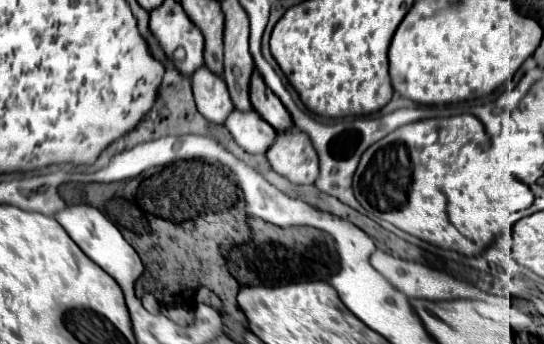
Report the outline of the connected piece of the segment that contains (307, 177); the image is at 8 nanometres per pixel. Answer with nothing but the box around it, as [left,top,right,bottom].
[267,129,319,185]

